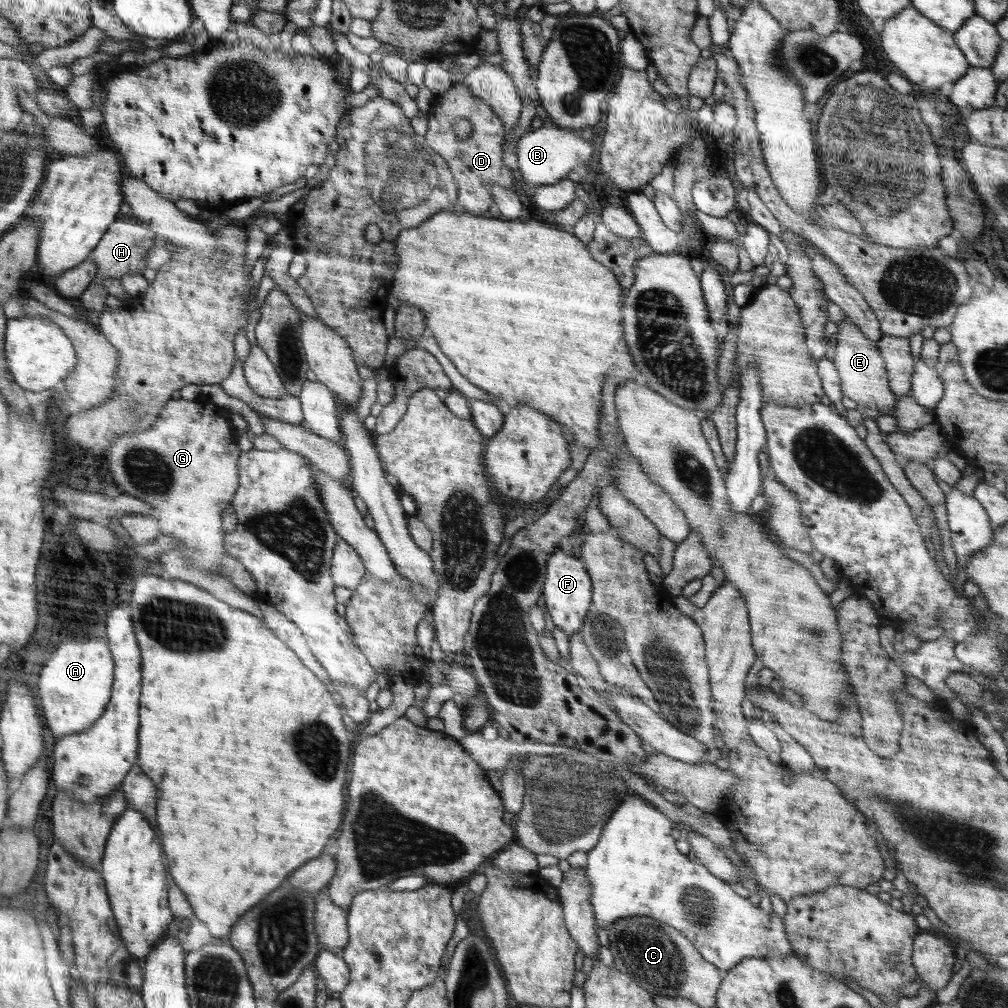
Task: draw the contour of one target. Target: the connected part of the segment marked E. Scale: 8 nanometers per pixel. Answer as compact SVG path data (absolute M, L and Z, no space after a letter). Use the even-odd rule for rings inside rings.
M848 318L833 324L830 332L836 335L836 349L830 357L837 368L843 396L851 398L863 407L868 406L878 412L888 412L895 406L898 397L890 390L885 362L877 343L866 338L860 328Z

